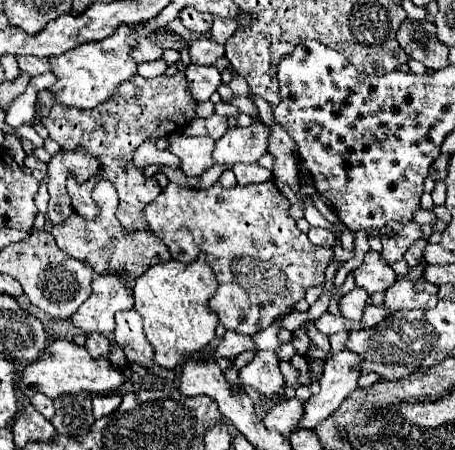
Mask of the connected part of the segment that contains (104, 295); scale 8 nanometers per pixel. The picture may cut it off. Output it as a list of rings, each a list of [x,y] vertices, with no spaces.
[[[121,273],[97,275],[91,297],[71,315],[71,323],[81,331],[111,335],[115,329],[113,315],[133,307],[133,297],[127,293]]]

